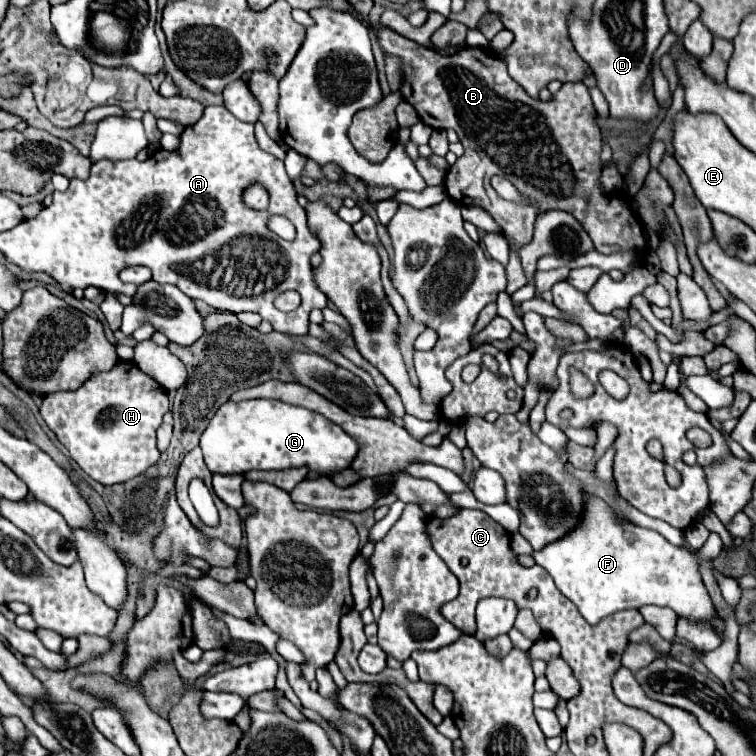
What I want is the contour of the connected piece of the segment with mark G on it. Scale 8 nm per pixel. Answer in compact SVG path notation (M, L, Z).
M243 400L219 406L201 436L201 450L207 468L221 474L295 466L309 466L321 474L331 474L347 468L359 448L337 424L317 412L277 400Z

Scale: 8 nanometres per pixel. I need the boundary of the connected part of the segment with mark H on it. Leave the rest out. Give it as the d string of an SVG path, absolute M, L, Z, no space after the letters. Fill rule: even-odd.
M119 360L111 370L95 372L87 382L71 392L55 392L43 398L39 412L47 426L55 432L59 442L69 450L71 458L97 482L109 486L127 482L145 470L149 470L159 460L159 450L155 444L155 432L163 420L163 414L169 412L169 398L165 388L157 380L143 372L135 362Z

